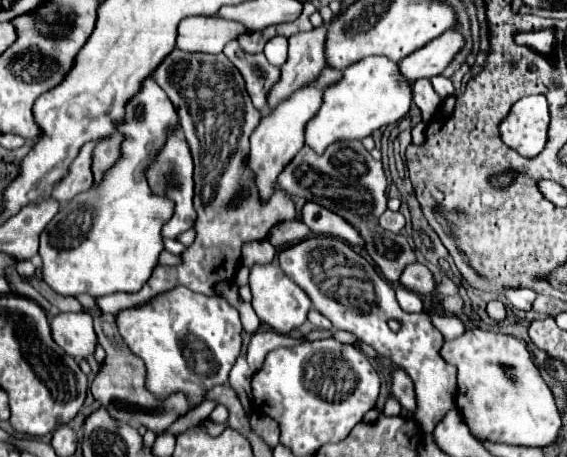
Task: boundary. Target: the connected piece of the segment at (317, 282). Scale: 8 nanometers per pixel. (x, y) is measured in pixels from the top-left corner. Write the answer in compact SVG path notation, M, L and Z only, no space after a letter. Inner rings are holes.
M314 236L284 250L280 254L280 268L310 296L312 306L326 316L336 330L352 332L360 342L372 346L380 356L390 358L412 378L416 402L420 404L414 416L422 424L424 432L432 432L438 420L442 420L448 410L456 408L456 368L440 356L440 348L444 344L442 334L434 328L434 324L430 324L426 312L404 312L396 302L394 288L346 242L330 236ZM390 318L402 322L398 334L388 328Z

